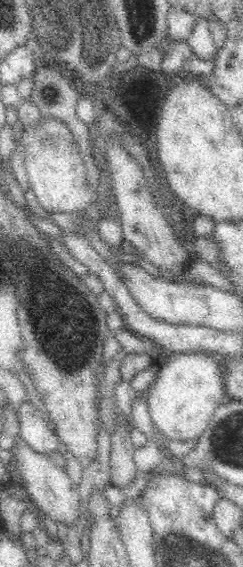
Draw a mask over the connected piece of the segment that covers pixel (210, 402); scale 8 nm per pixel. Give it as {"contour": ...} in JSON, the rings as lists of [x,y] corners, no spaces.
{"contour":[[[191,350],[161,356],[158,363],[156,382],[145,396],[154,427],[170,441],[199,439],[217,407],[227,401],[223,358],[215,353]]]}

